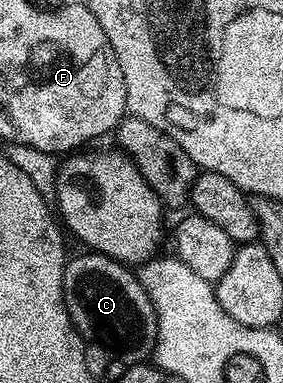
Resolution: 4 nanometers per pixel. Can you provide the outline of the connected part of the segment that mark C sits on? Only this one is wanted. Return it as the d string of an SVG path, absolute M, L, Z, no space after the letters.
M82 251L79 257L67 260L62 290L68 315L79 333L91 333L100 344L107 345L120 360L126 361L127 366L141 365L153 358L158 334L156 311L131 266L102 253Z

